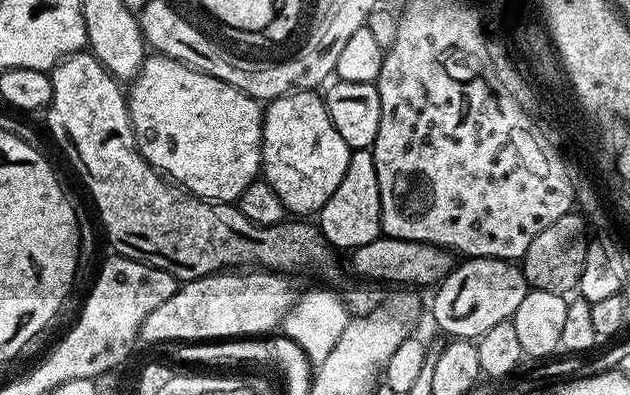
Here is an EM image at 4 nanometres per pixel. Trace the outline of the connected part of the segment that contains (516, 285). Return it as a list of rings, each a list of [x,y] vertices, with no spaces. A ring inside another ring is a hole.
[[[471,257],[455,264],[449,275],[438,282],[430,309],[447,338],[477,339],[484,331],[492,331],[496,323],[511,320],[527,291],[526,276],[515,262]]]

